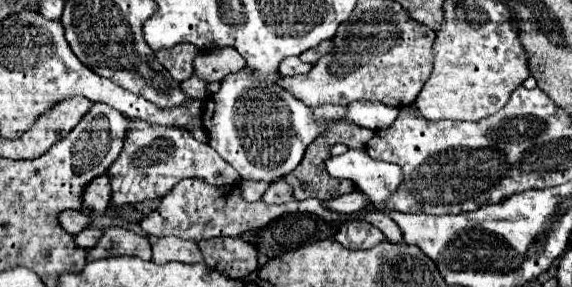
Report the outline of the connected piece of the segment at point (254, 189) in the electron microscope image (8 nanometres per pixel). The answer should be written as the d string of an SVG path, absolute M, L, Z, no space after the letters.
M242 181L240 183L240 189L242 189L242 197L246 199L246 201L260 201L260 197L264 195L264 191L268 189L268 185L270 183L266 183L266 181Z

